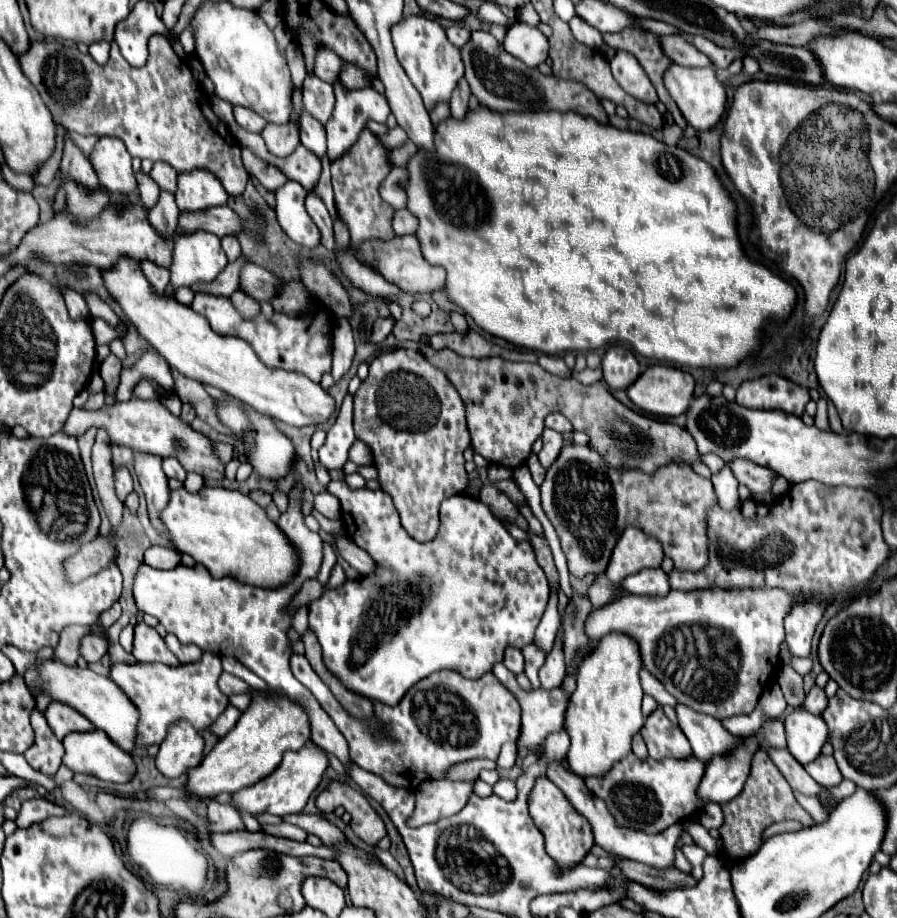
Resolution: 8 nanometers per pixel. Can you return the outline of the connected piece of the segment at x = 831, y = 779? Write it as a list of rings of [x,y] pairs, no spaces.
[[[820,754],[814,762],[810,762],[810,764],[804,766],[804,768],[806,768],[806,772],[808,772],[820,786],[824,786],[824,788],[832,788],[832,786],[840,784],[840,780],[842,780],[842,774],[840,774],[840,770],[838,770],[838,766],[836,766],[834,756],[824,756],[824,754]]]

